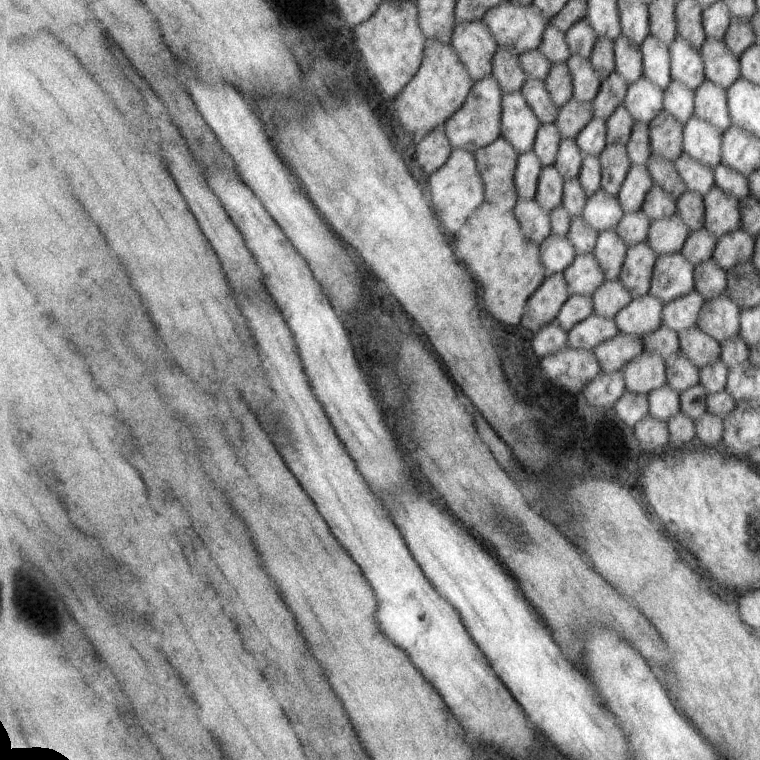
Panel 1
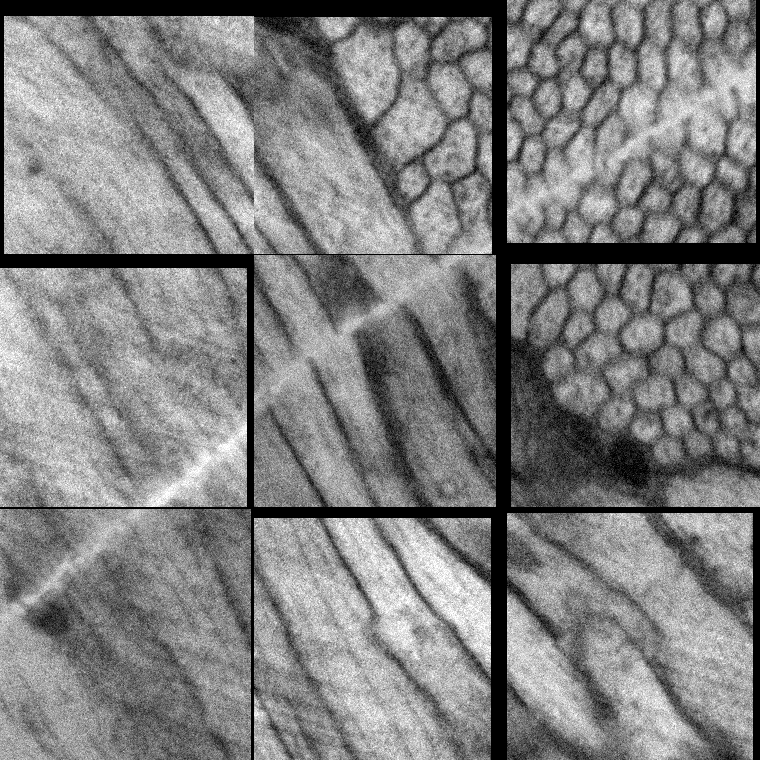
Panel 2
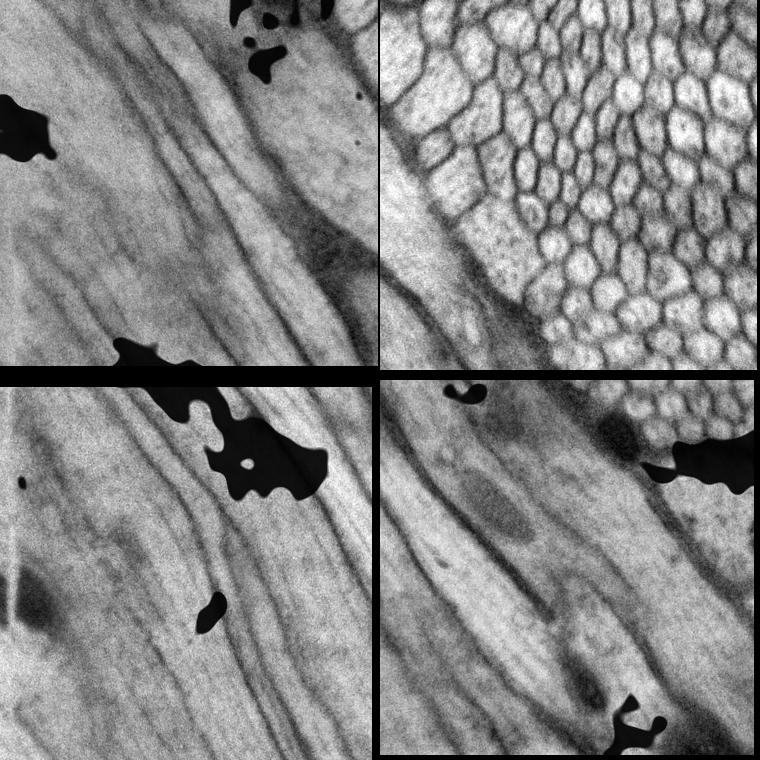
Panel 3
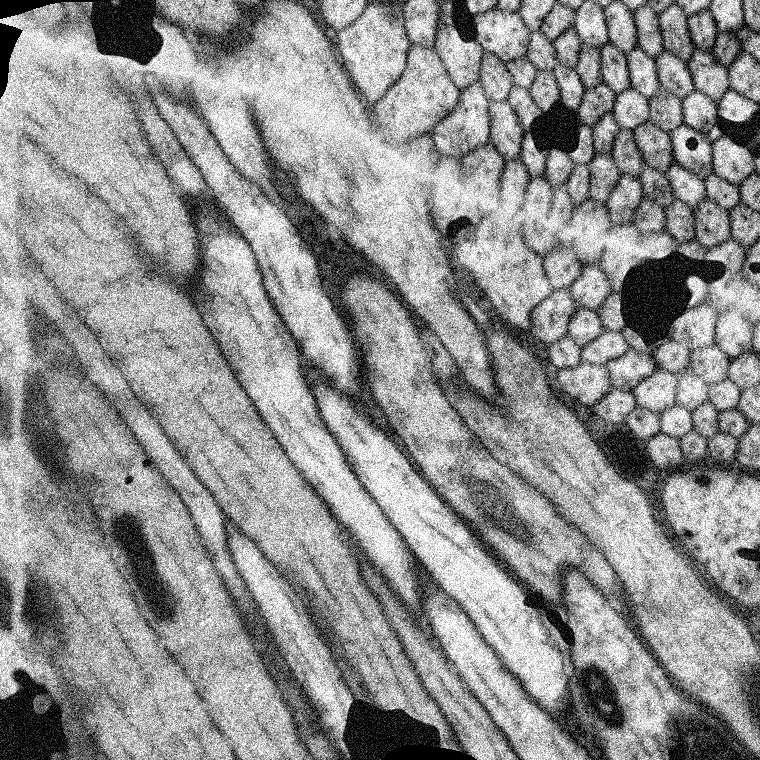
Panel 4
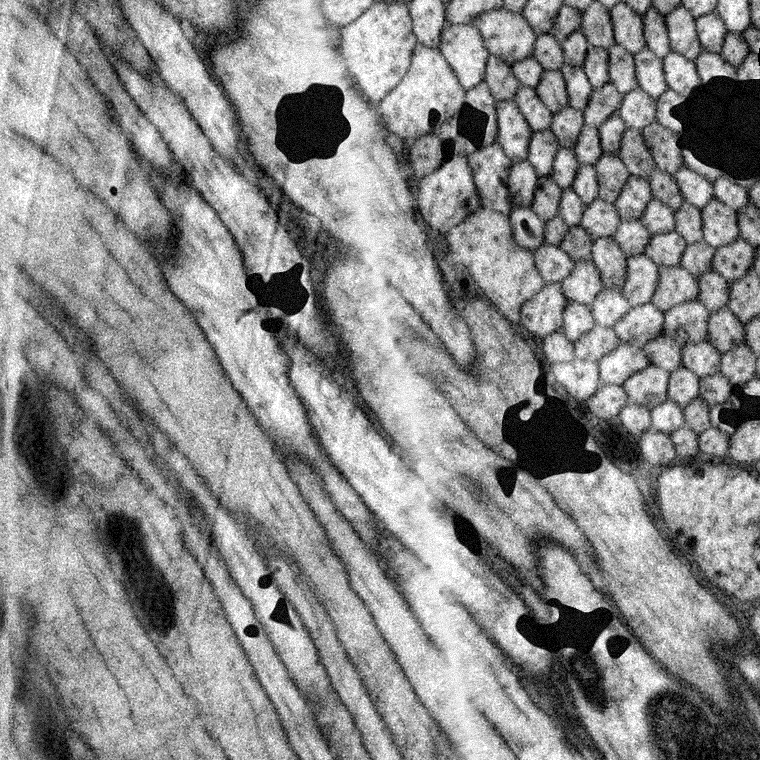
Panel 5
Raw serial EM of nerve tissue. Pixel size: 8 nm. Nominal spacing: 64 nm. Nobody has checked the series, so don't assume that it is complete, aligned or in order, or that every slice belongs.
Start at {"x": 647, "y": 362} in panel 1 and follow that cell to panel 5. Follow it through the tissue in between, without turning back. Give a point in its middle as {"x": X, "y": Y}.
{"x": 651, "y": 388}

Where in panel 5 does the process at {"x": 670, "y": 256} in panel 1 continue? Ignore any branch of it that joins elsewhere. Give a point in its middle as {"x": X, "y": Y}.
{"x": 678, "y": 286}

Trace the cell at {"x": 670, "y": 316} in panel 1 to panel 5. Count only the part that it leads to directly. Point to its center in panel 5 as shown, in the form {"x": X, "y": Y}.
{"x": 687, "y": 323}

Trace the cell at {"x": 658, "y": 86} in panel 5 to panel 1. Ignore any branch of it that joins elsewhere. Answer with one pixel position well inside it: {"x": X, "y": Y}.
{"x": 658, "y": 56}

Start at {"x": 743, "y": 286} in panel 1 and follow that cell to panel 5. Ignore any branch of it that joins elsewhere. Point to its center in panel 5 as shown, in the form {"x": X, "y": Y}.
{"x": 751, "y": 297}

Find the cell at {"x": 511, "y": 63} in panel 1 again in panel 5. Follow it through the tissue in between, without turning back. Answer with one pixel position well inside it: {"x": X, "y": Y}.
{"x": 505, "y": 83}

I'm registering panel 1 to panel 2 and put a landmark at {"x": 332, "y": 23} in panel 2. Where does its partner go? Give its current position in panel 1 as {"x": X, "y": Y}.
{"x": 353, "y": 9}

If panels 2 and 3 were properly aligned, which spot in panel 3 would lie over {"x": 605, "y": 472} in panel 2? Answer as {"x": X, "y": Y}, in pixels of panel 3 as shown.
{"x": 591, "y": 440}

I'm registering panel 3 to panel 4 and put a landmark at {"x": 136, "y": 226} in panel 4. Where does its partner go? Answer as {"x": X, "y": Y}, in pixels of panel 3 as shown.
{"x": 125, "y": 202}

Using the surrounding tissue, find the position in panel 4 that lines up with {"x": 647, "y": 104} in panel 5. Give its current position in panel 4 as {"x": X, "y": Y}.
{"x": 639, "y": 108}

